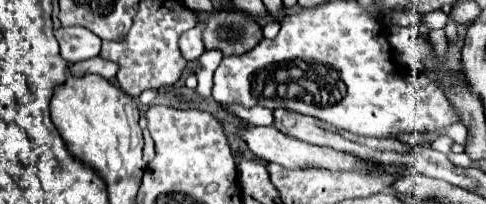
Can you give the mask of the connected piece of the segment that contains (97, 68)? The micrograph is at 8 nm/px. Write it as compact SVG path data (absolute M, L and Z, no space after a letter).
M97 56L97 58L89 58L89 60L73 64L71 70L77 76L81 76L81 74L99 74L99 76L103 76L107 80L113 80L115 74L117 74L117 70L119 70L119 66L113 64L113 62L109 62L109 60L105 60L105 58L101 58L101 56Z

